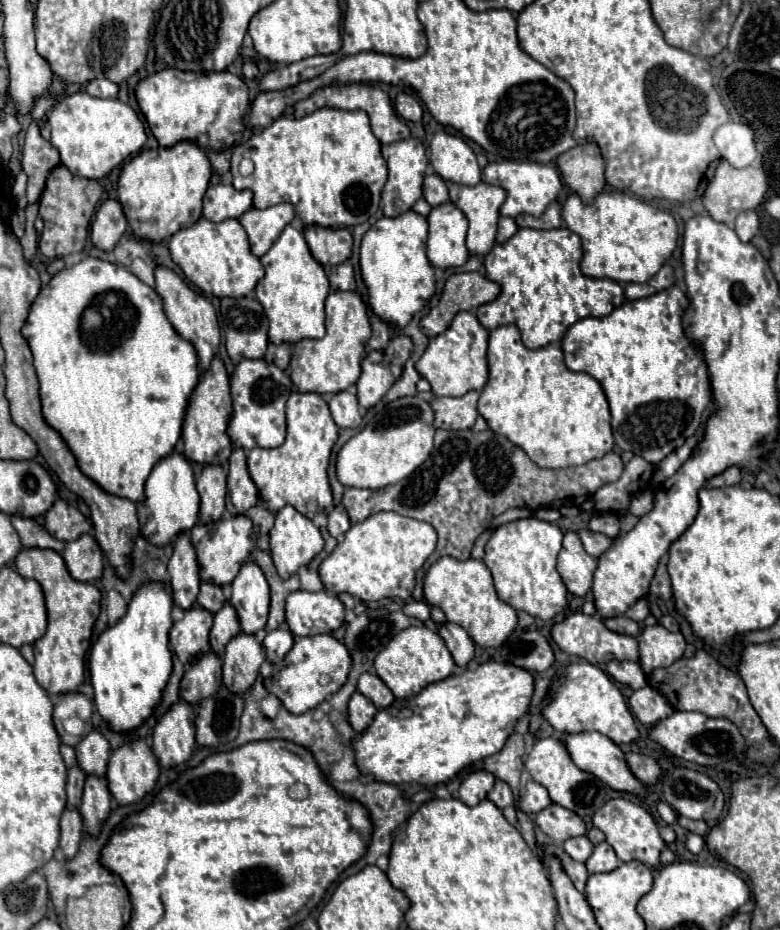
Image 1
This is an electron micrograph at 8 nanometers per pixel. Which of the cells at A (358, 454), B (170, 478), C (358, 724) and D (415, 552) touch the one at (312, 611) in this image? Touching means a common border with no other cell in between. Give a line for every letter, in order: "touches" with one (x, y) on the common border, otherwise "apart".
A: apart
B: apart
C: apart
D: touches (330, 592)

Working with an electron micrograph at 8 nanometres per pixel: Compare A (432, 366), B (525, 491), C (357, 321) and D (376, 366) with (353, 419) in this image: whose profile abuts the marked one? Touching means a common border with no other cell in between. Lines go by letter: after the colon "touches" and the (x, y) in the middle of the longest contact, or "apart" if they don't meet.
A: apart
B: apart
C: touches (341, 391)
D: touches (357, 399)

